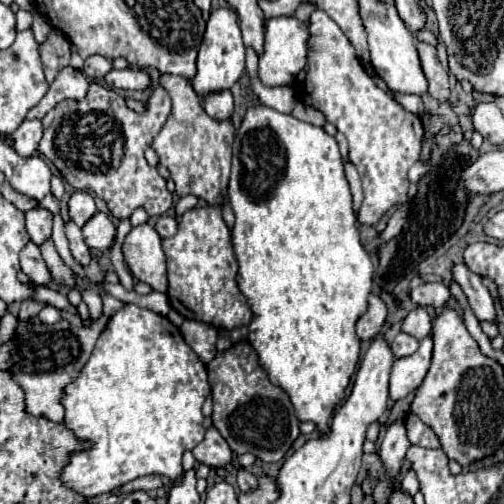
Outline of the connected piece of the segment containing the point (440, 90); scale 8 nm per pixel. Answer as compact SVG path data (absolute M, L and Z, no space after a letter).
M418 43L416 49L418 49L418 55L420 55L422 71L428 79L428 85L430 85L430 95L434 99L448 99L448 95L450 95L448 73L442 69L442 65L436 57L436 49L428 43Z

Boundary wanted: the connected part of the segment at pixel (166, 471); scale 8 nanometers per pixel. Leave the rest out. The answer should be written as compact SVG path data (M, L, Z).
M132 303L126 305L108 319L88 363L80 375L64 387L62 425L70 429L78 441L90 441L92 447L66 457L60 481L86 499L120 489L124 483L144 475L162 475L174 481L182 473L184 451L194 449L204 439L202 403L208 391L206 367L184 341L180 329L150 309Z

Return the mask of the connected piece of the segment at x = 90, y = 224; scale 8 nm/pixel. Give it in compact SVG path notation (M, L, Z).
M96 213L82 227L82 235L84 235L84 241L86 241L88 247L108 251L110 245L112 245L112 239L116 235L116 227L114 227L114 223L110 221L108 215Z

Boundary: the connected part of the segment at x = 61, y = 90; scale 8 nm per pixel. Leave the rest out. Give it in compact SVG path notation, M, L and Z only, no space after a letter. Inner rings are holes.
M64 67L58 71L54 83L50 85L48 93L42 97L42 101L28 111L26 119L42 119L54 105L58 105L64 99L82 99L88 91L88 79L80 69Z

